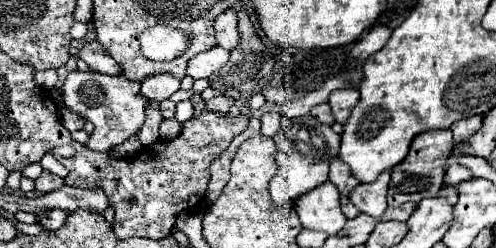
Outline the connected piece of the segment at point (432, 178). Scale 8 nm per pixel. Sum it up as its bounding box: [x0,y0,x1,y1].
[389,129,453,207]

